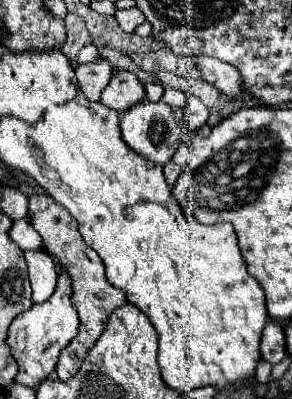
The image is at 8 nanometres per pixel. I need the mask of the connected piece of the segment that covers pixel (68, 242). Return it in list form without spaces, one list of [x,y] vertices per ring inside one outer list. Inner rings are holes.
[[[33,195],[29,199],[29,221],[33,223],[35,231],[43,237],[43,249],[51,257],[55,257],[61,267],[69,269],[69,273],[73,277],[73,303],[77,307],[81,325],[79,325],[79,335],[61,351],[61,357],[57,363],[59,379],[67,381],[69,377],[73,377],[73,373],[77,373],[87,351],[95,345],[97,337],[103,333],[109,313],[113,313],[113,309],[119,309],[121,305],[125,305],[127,299],[125,299],[125,293],[121,293],[119,289],[109,285],[109,281],[105,279],[105,267],[103,267],[101,257],[89,245],[85,245],[75,219],[69,213],[65,213],[65,209],[61,209],[61,205],[53,201],[53,197]]]

